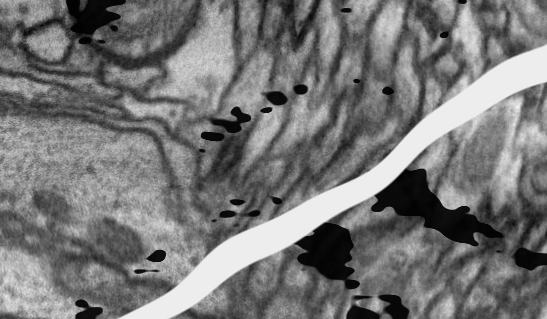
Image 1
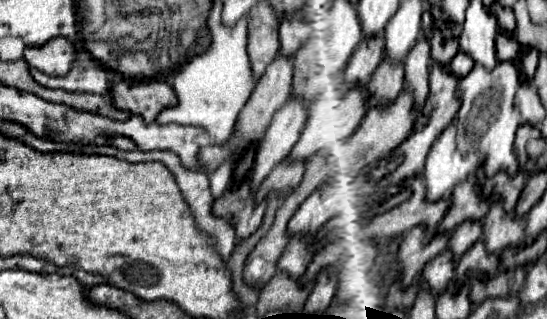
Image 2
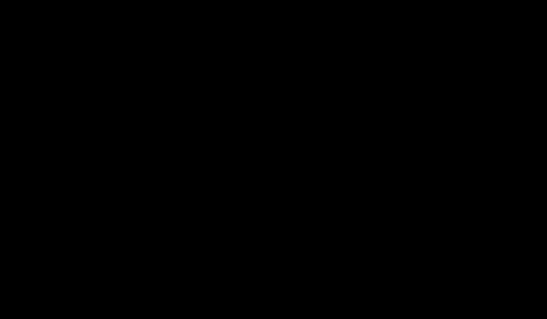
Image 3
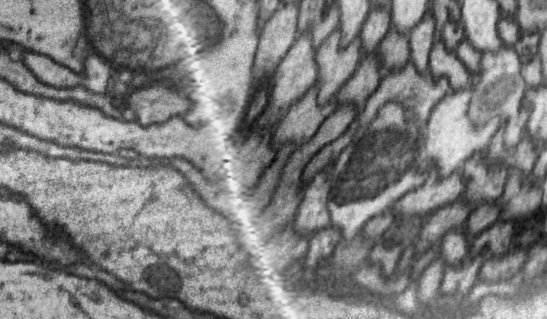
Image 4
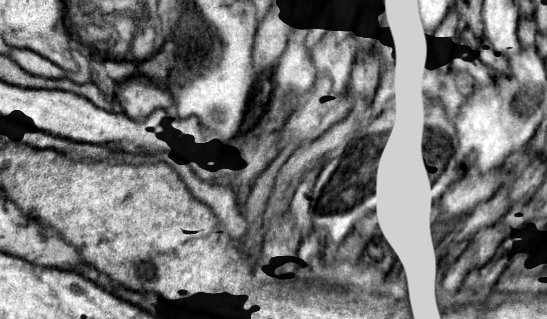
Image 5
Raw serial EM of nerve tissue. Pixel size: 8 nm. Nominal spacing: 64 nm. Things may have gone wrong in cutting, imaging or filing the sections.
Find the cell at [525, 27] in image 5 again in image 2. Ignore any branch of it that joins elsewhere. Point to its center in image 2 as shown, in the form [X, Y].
[508, 47]

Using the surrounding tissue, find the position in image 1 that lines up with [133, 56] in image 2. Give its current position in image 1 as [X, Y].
[129, 41]

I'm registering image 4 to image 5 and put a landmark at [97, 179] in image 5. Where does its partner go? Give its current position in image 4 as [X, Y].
[115, 187]

